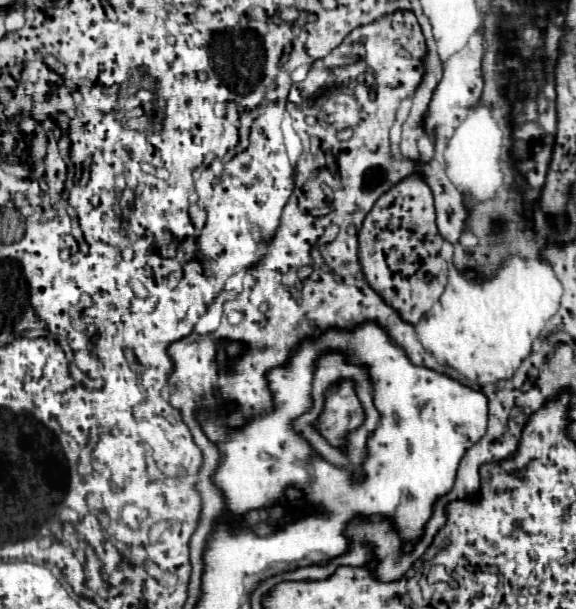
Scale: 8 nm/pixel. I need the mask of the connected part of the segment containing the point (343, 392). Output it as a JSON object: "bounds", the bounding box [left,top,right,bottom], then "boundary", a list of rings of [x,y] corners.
{"bounds":[318,382,364,446],"boundary":[[[338,382],[326,392],[324,412],[318,420],[318,430],[332,446],[342,446],[348,432],[356,430],[364,420],[364,410],[358,402],[352,382]]]}

